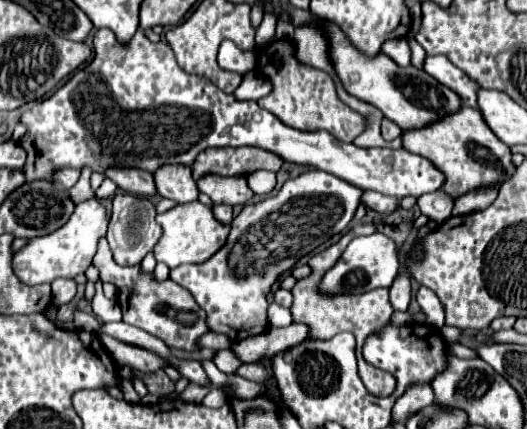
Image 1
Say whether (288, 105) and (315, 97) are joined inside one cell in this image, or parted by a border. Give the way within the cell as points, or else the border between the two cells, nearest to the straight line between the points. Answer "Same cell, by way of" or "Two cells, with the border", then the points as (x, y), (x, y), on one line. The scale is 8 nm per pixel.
Same cell, by way of (289, 119)

